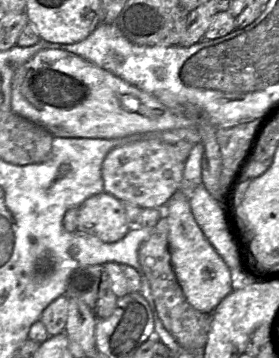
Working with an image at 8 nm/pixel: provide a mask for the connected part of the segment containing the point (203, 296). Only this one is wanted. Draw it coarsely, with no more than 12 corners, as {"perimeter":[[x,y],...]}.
{"perimeter":[[178,190],[162,211],[171,264],[194,309],[213,313],[230,270]]}

